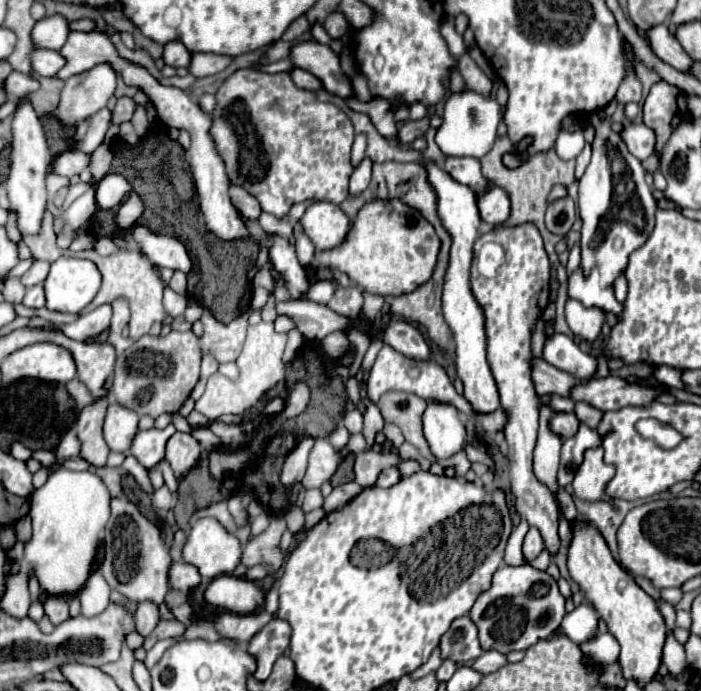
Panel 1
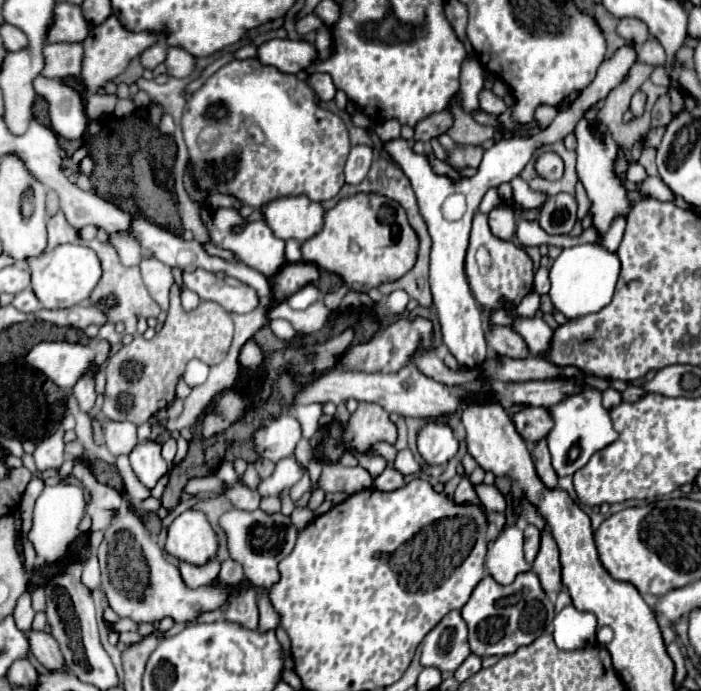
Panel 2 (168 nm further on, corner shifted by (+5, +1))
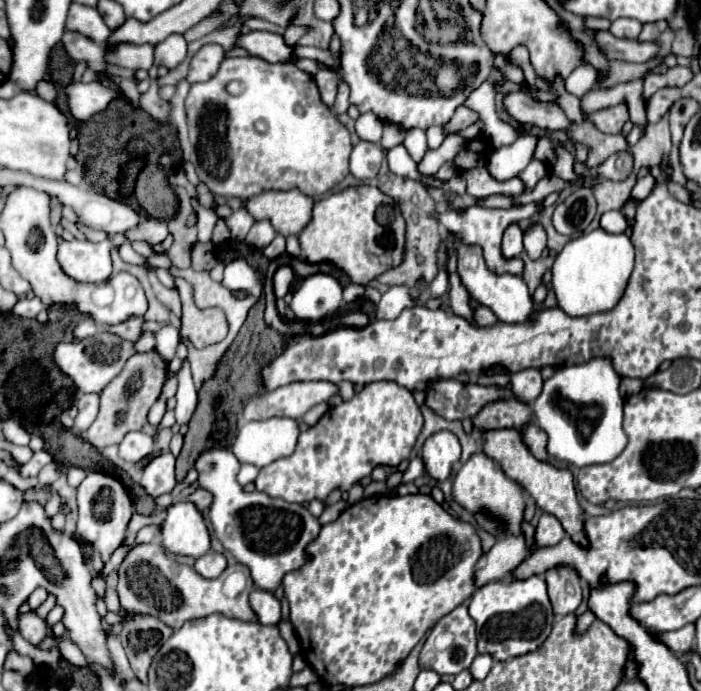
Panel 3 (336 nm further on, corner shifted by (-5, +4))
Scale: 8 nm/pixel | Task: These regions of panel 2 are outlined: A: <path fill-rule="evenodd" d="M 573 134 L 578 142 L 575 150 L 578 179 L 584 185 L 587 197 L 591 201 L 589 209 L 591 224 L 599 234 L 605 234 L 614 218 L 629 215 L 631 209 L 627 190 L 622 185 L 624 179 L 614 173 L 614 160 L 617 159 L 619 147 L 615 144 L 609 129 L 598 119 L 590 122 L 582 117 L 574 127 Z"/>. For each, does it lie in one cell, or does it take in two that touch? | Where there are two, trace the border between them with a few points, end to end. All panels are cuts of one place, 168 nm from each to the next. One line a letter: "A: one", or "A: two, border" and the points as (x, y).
A: one

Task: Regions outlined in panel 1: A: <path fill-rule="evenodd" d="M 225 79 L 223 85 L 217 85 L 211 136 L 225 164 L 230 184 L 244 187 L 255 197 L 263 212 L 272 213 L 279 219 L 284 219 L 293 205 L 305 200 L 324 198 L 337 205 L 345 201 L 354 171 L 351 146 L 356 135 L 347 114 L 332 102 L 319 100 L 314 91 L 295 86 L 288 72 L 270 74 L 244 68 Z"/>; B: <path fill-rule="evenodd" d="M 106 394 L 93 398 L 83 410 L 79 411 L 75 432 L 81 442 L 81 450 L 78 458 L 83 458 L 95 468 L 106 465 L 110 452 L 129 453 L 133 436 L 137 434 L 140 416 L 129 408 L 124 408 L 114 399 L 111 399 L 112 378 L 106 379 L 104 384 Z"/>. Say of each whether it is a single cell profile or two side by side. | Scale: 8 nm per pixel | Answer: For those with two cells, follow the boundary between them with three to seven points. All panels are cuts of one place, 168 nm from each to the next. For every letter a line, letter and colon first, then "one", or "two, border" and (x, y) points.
A: one
B: two, border (111, 399), (107, 405), (102, 426), (102, 437), (110, 451)

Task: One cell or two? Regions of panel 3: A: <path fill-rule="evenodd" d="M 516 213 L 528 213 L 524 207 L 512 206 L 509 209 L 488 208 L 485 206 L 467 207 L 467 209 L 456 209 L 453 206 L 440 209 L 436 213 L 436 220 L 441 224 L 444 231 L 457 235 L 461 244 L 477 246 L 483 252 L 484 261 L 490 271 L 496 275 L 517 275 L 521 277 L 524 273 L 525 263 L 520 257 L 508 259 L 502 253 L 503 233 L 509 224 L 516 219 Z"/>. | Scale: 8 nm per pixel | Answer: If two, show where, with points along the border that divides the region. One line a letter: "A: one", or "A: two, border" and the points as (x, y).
A: one

